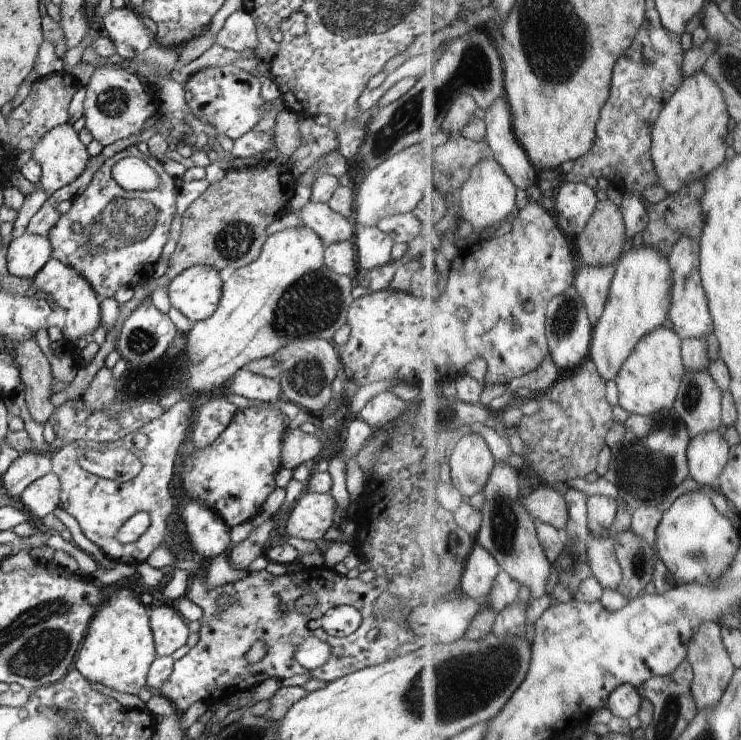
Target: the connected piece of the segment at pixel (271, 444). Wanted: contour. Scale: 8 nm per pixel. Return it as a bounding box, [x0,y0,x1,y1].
[180,406,290,527]

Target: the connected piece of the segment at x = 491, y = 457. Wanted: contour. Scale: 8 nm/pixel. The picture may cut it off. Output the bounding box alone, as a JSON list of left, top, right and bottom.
[448,433,499,498]

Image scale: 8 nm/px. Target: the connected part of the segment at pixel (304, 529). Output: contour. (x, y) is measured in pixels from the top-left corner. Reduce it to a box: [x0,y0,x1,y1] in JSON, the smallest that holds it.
[286,490,336,542]

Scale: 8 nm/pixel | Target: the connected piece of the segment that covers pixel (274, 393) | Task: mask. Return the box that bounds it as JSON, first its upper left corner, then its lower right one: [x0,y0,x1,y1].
[228,367,283,403]

